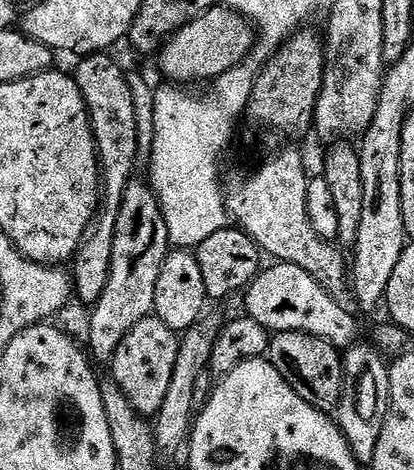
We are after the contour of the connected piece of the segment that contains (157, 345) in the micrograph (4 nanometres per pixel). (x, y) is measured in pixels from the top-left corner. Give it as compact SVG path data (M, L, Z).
M150 315L128 331L109 362L114 384L127 396L131 406L148 419L154 418L161 403L165 403L169 383L173 383L173 369L177 367L180 340L176 330L170 329L159 317Z

